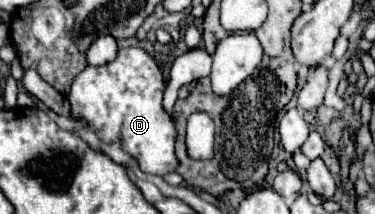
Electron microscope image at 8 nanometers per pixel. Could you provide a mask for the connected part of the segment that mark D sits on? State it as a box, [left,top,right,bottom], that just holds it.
[67,46,177,176]

